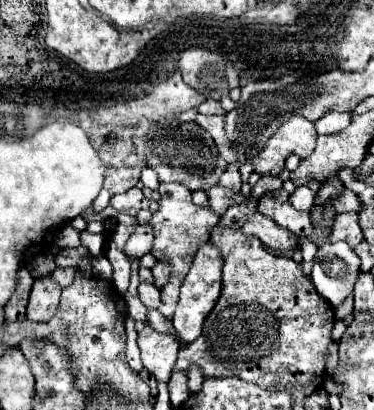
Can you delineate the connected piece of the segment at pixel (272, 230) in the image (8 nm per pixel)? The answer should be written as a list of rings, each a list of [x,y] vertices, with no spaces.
[[[255,211],[247,217],[245,225],[239,229],[245,235],[253,235],[259,237],[263,245],[275,249],[275,251],[289,251],[297,245],[297,239],[293,233],[289,233],[289,229],[283,229],[281,225],[277,225],[273,219],[265,217],[263,213]]]

